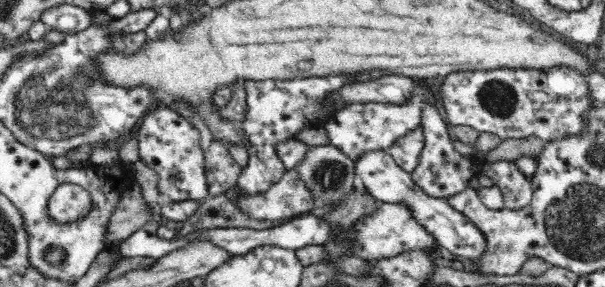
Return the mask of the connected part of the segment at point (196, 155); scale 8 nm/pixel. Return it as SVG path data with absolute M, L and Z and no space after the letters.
M158 105L150 113L146 113L138 131L138 143L140 143L140 159L158 175L160 195L170 197L172 201L186 199L206 201L212 197L208 185L206 159L200 147L202 133L194 123L182 117L178 109Z

